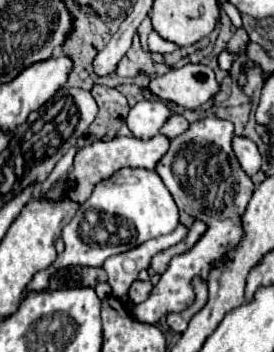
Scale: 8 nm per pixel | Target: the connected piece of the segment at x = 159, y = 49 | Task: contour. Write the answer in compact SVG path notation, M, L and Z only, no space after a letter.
M152 31L150 37L148 37L148 49L150 49L150 53L164 55L164 53L172 53L176 49L176 45L170 43L170 41L166 41L166 39L162 39L156 31Z

